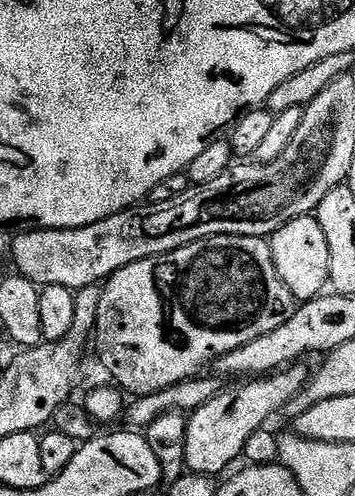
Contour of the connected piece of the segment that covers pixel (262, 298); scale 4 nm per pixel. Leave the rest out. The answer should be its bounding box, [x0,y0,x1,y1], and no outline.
[93,237,296,397]

